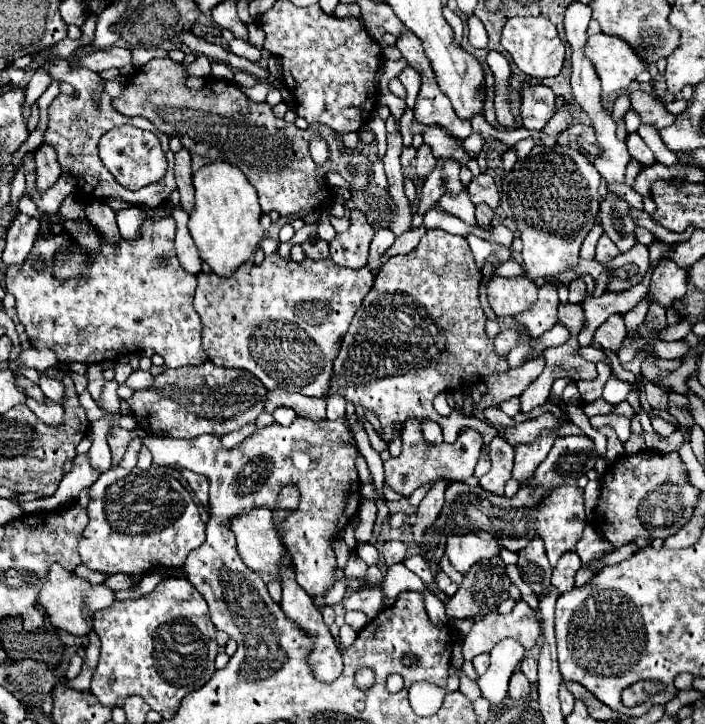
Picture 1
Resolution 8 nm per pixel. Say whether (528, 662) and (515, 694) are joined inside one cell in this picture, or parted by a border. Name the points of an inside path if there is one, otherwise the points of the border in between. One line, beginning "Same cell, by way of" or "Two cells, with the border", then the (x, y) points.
Two cells, with the border (518, 670), (521, 670), (521, 673), (524, 673), (525, 677), (527, 677), (527, 679), (532, 683), (532, 686), (534, 686)

